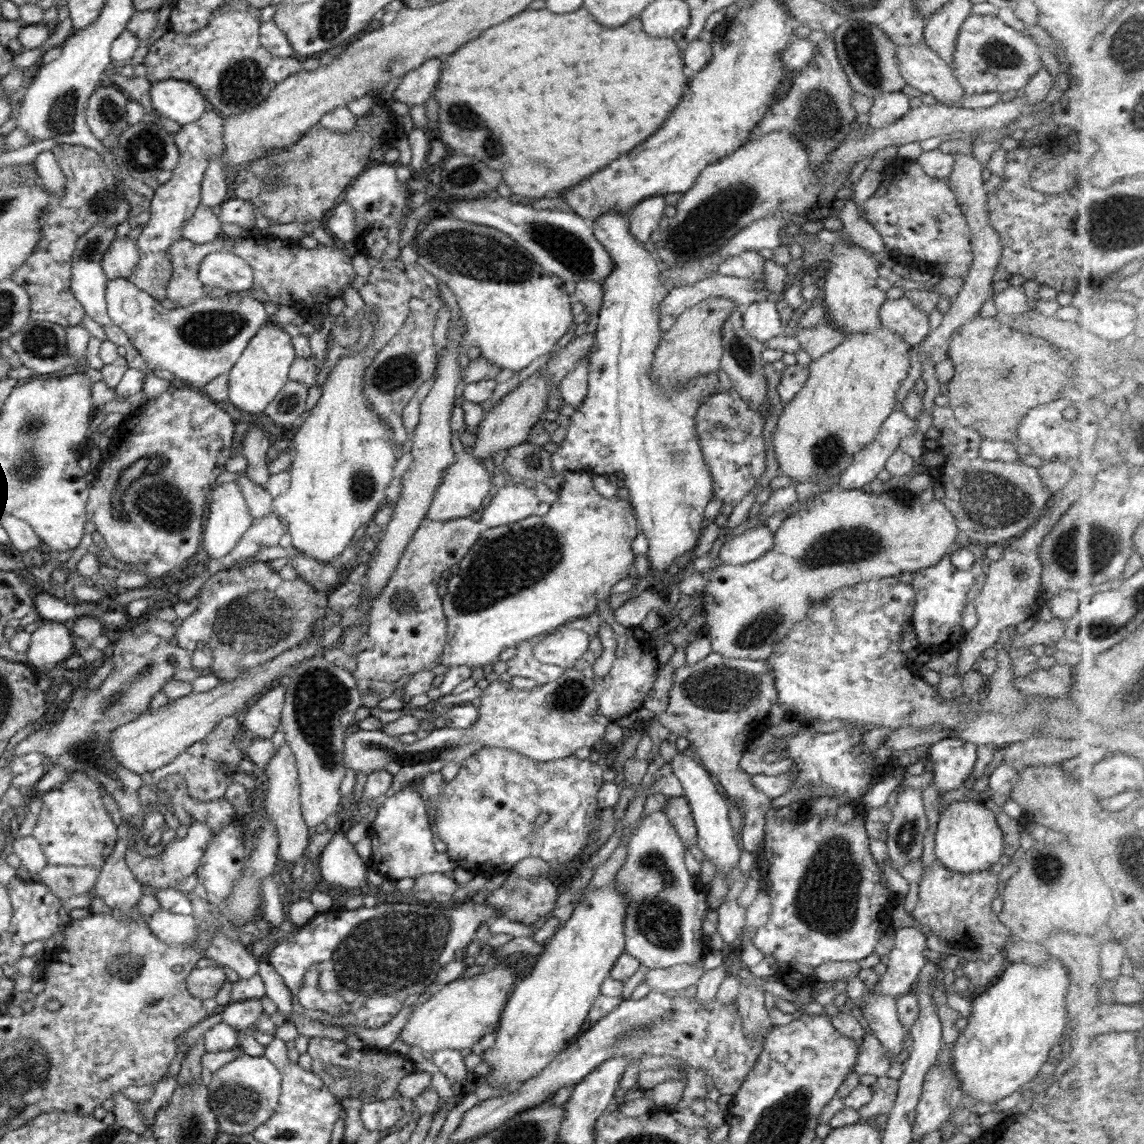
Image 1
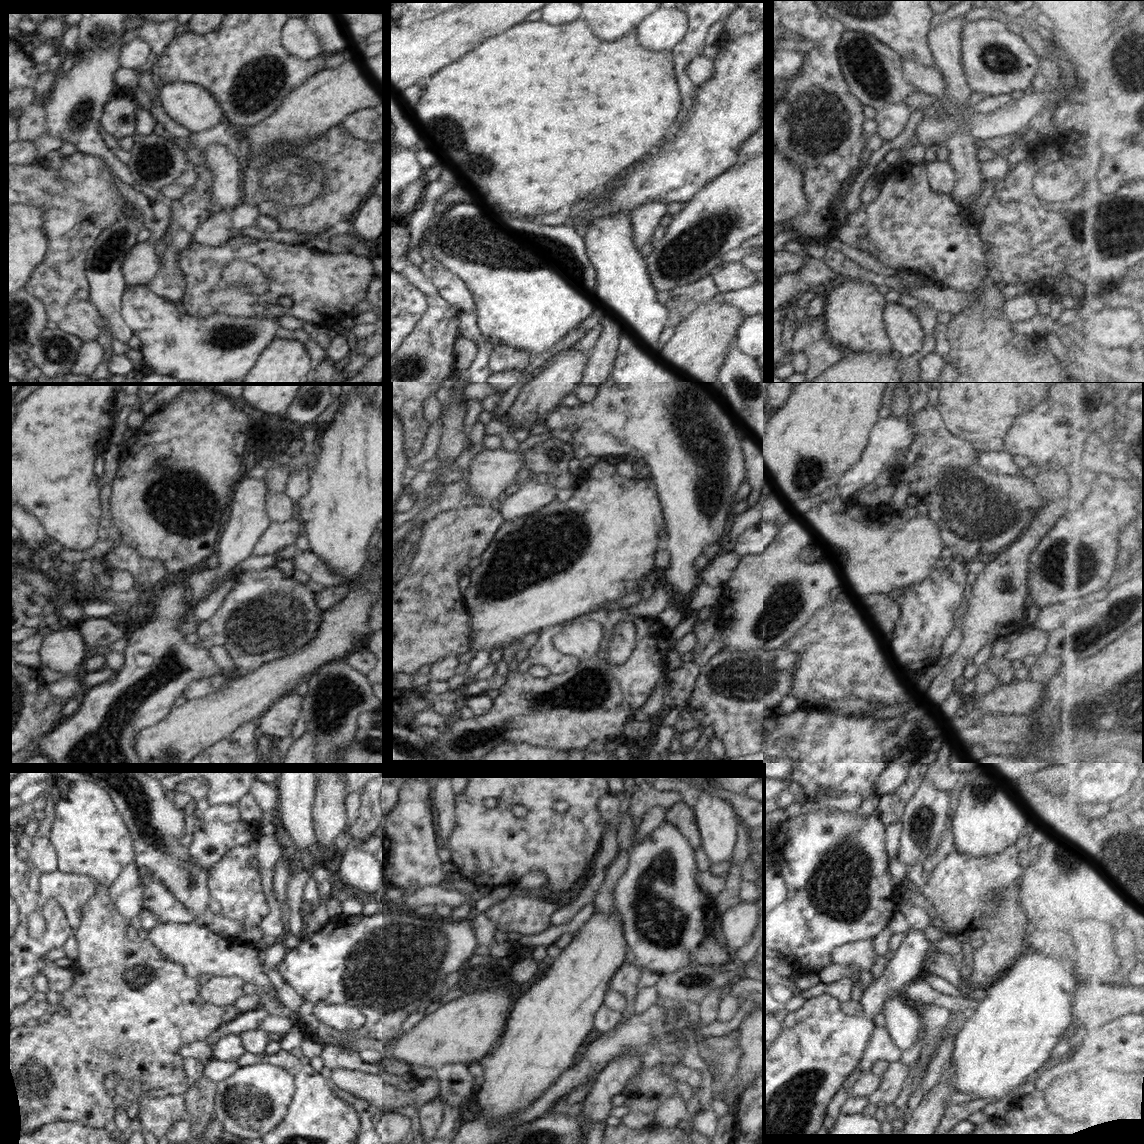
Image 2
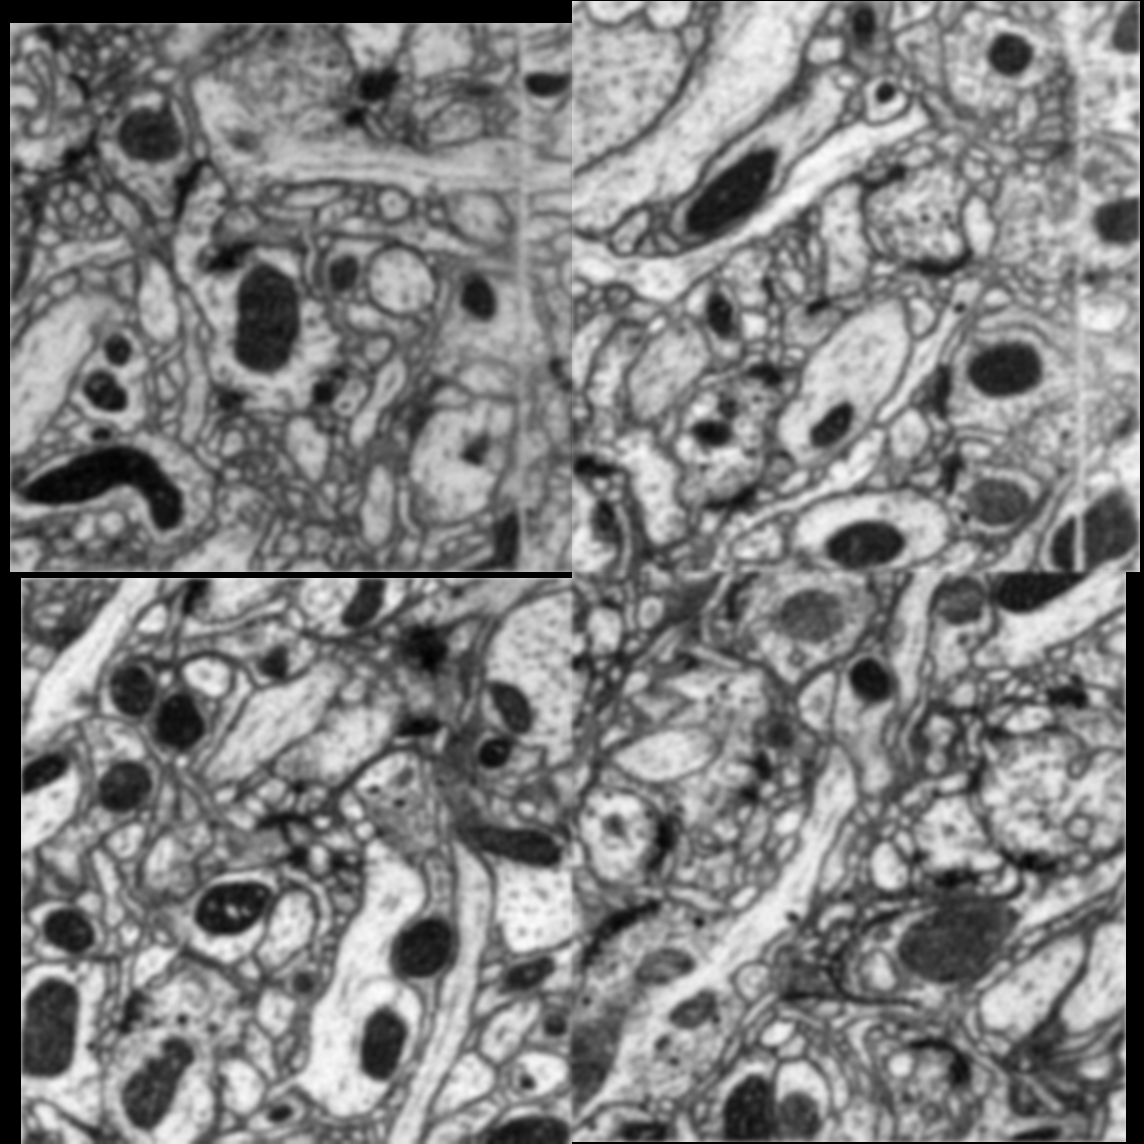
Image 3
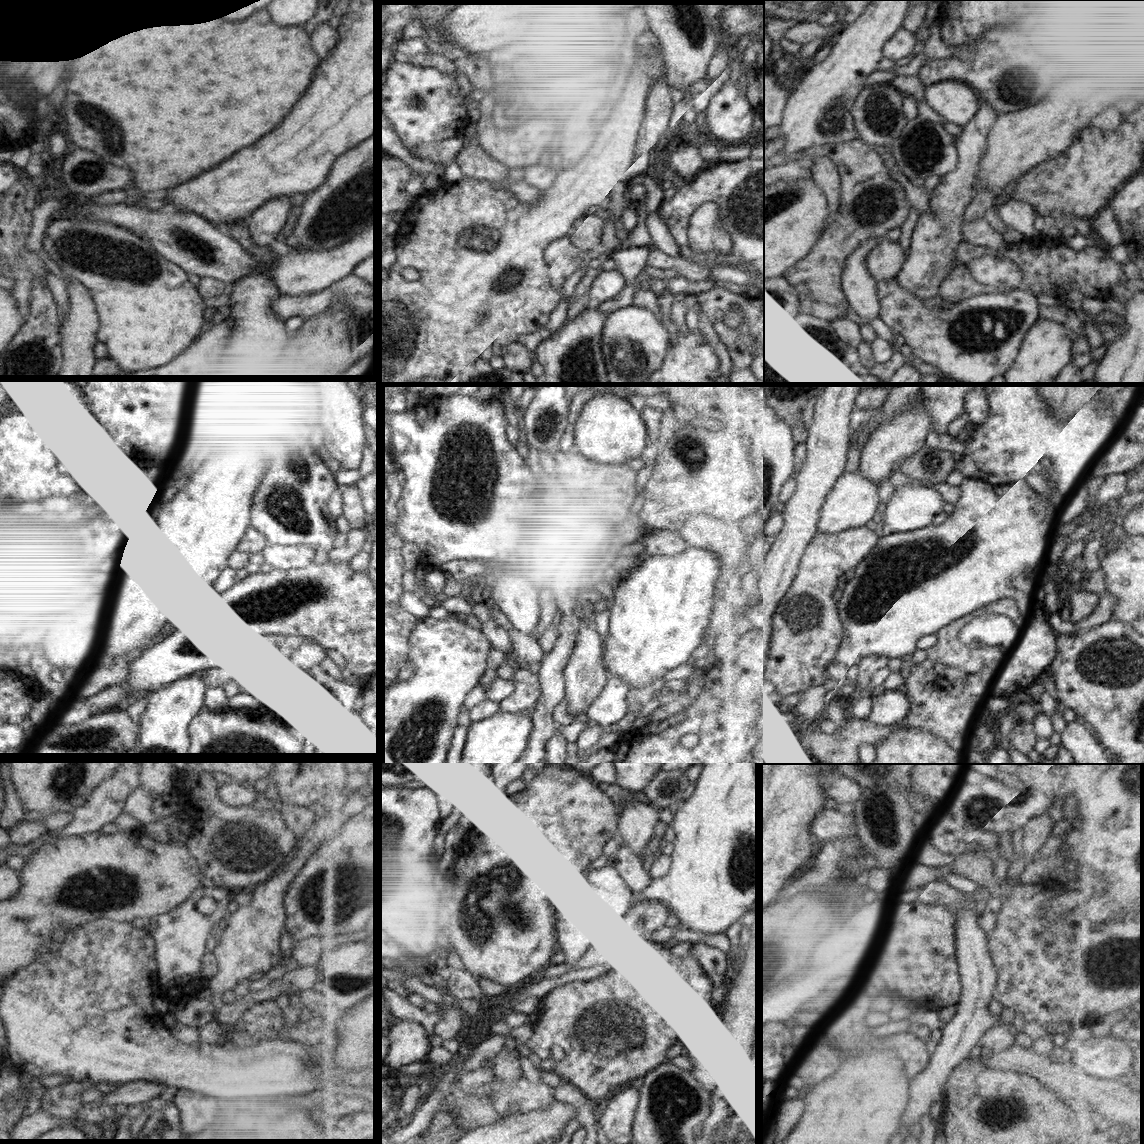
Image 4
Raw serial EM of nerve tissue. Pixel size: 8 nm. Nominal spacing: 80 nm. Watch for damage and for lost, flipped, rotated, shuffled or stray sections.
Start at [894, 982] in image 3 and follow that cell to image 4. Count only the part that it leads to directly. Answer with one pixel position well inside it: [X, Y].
[705, 233]

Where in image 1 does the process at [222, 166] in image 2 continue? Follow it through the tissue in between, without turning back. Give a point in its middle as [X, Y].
[215, 188]

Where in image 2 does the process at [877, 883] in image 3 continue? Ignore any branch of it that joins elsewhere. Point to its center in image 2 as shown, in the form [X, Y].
[363, 869]

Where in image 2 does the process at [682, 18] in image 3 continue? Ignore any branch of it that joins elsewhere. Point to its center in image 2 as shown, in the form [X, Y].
[664, 30]

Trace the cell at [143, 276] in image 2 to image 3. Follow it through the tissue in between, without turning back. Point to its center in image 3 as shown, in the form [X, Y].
[125, 843]

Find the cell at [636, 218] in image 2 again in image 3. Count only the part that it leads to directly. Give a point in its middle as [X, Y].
[635, 226]

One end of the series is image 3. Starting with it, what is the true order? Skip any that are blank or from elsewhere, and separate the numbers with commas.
3, 4, 1, 2

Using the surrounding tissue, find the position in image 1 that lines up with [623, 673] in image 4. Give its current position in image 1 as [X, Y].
[980, 1077]

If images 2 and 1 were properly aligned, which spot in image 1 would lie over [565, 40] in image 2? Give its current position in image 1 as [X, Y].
[566, 29]

